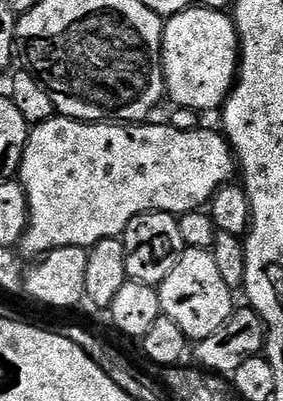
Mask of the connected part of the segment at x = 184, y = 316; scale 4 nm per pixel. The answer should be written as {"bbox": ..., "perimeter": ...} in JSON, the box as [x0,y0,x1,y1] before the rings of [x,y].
{"bbox":[157,248,235,342],"perimeter":[[[186,248],[175,270],[171,270],[171,274],[167,274],[165,281],[157,288],[157,293],[161,315],[171,318],[171,322],[175,322],[175,326],[179,326],[191,342],[211,338],[211,334],[215,334],[215,330],[219,330],[219,326],[223,326],[235,310],[234,289],[223,282],[212,251],[204,248]]]}

